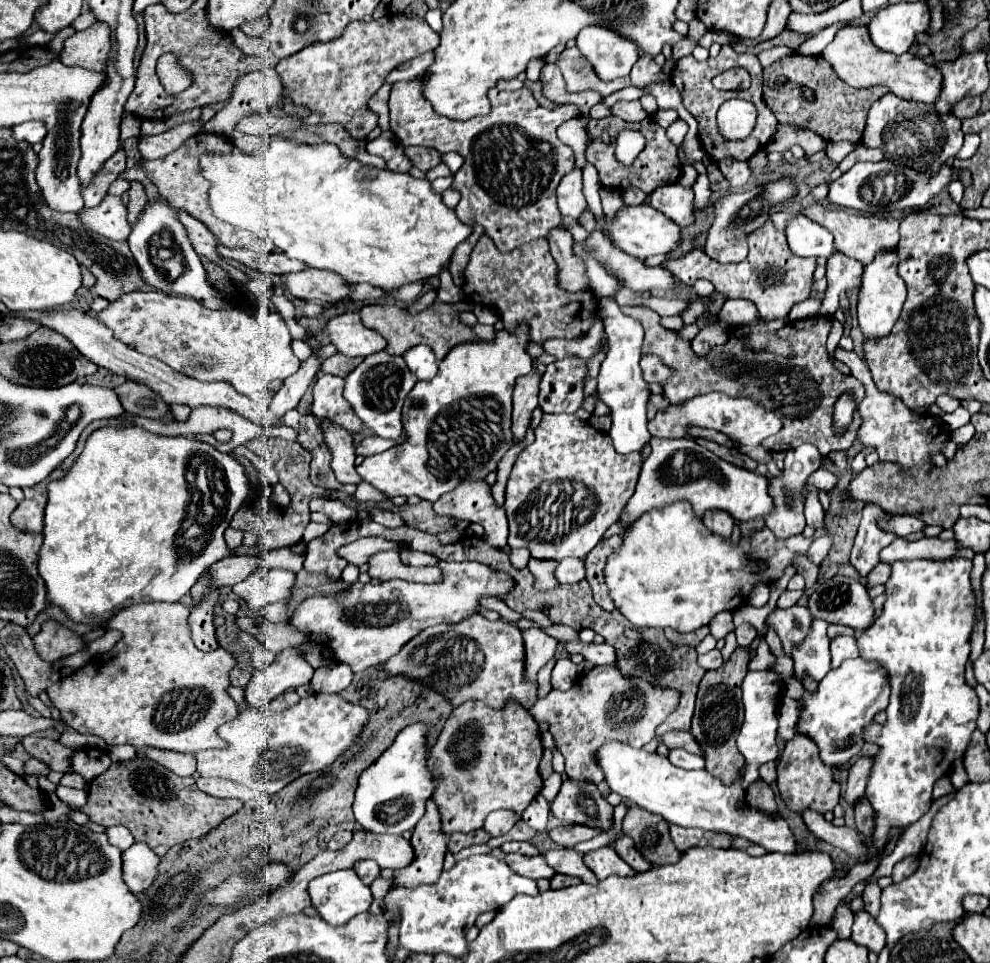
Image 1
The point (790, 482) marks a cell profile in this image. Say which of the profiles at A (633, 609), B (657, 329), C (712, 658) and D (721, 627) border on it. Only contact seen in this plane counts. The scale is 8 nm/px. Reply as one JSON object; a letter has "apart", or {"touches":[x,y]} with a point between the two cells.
{"A":{"touches":[777,536]},"B":{"touches":[806,442]},"C":"apart","D":"apart"}

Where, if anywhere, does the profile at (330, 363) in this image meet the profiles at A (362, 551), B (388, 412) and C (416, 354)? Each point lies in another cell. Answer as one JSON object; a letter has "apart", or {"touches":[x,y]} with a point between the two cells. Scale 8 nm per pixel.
{"A":"apart","B":{"touches":[353,368]},"C":"apart"}

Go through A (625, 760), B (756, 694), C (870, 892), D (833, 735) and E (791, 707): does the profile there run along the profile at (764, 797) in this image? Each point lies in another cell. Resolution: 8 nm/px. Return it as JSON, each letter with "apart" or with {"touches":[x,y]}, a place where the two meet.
{"A":{"touches":[757,806]},"B":{"touches":[752,782]},"C":"apart","D":"apart","E":"apart"}

